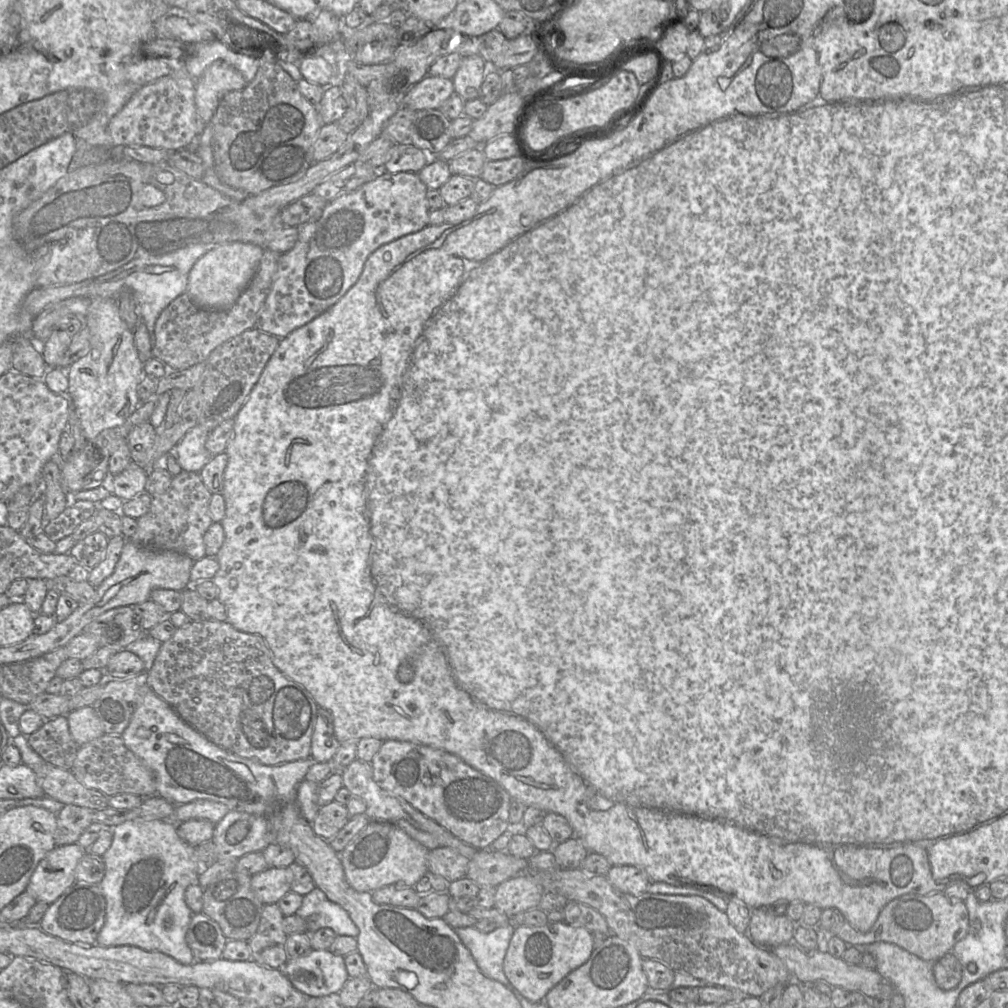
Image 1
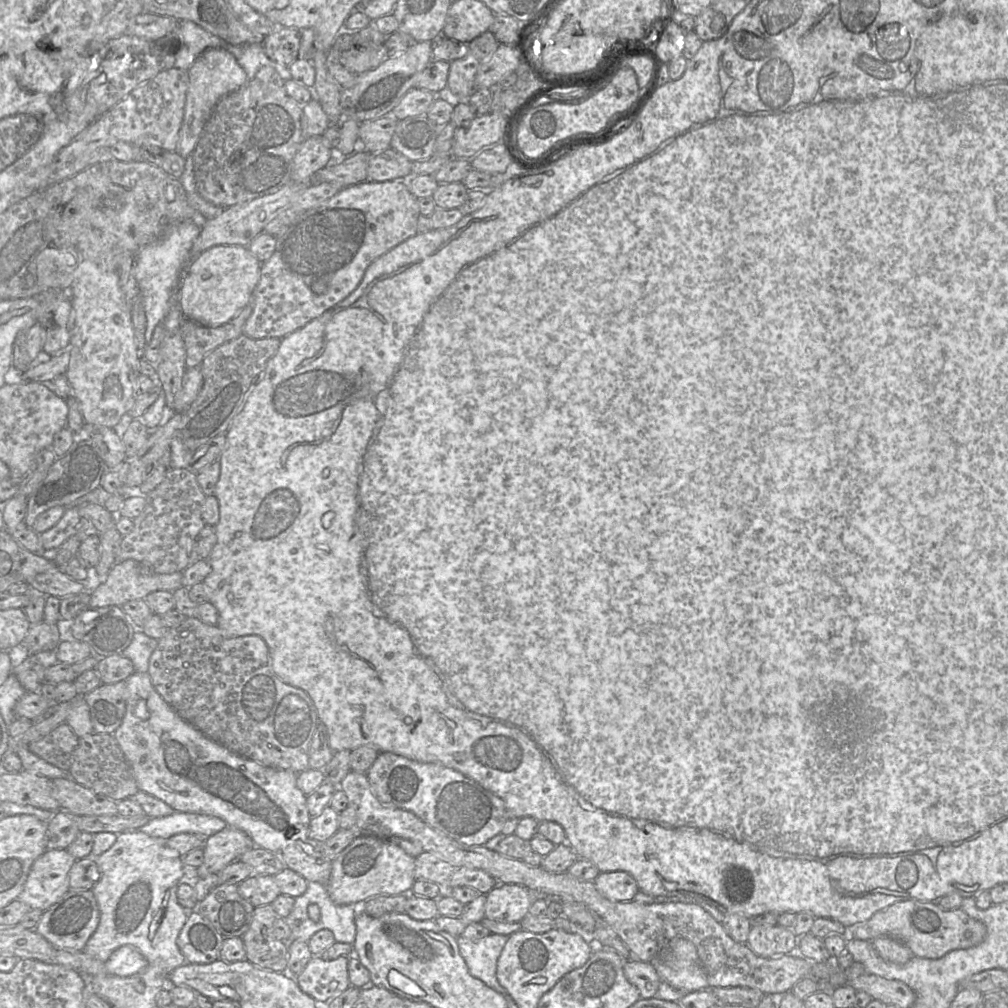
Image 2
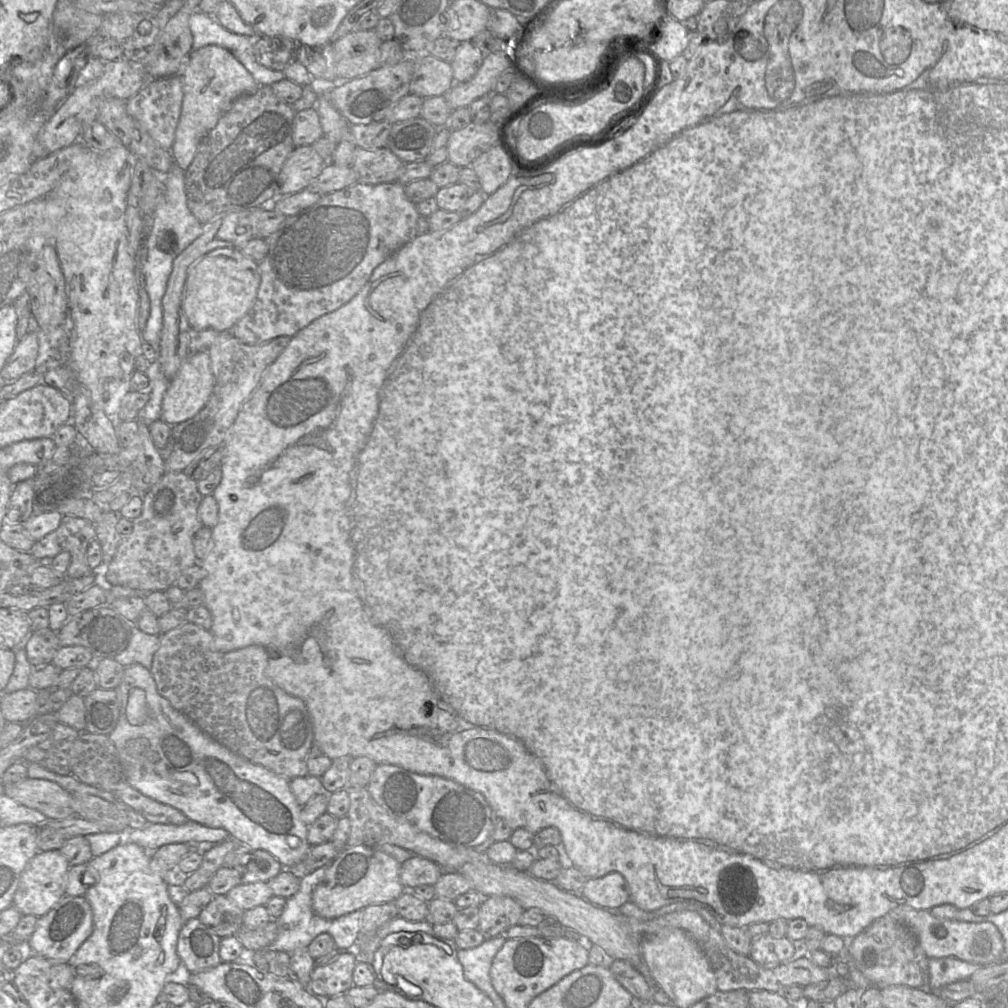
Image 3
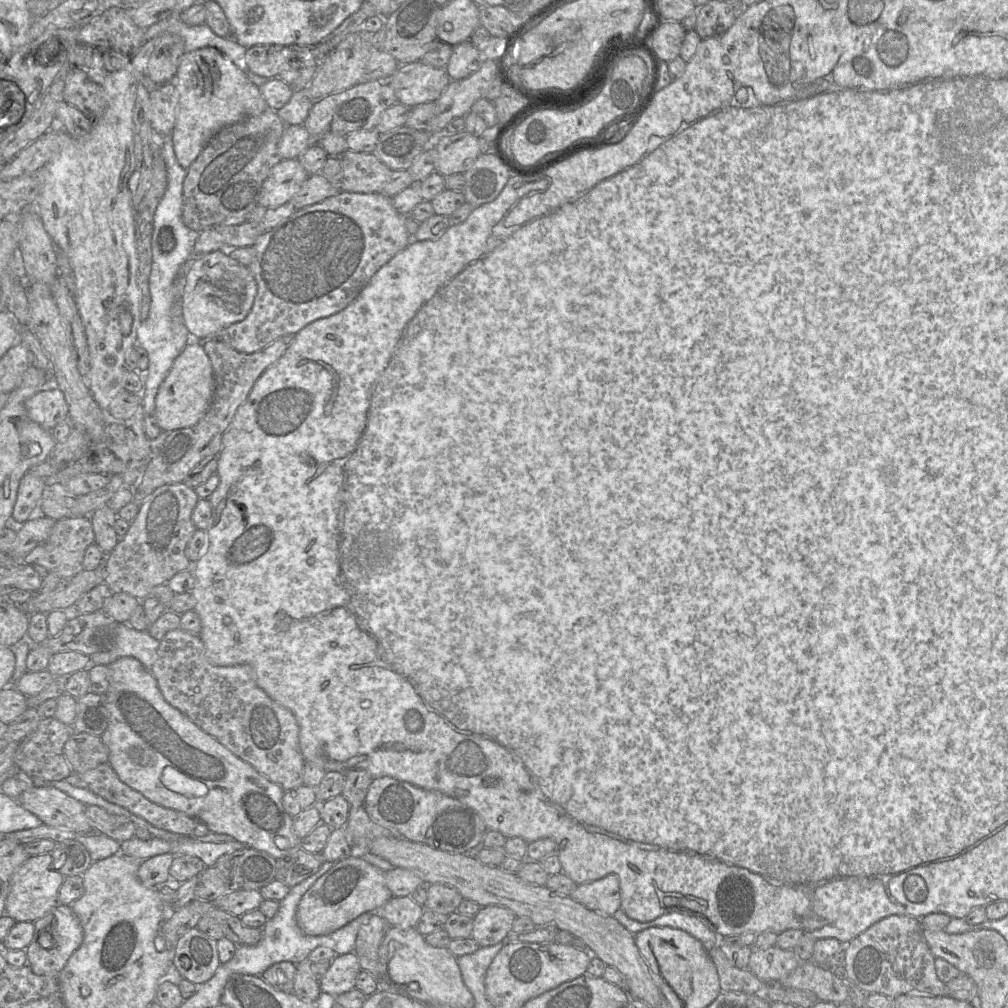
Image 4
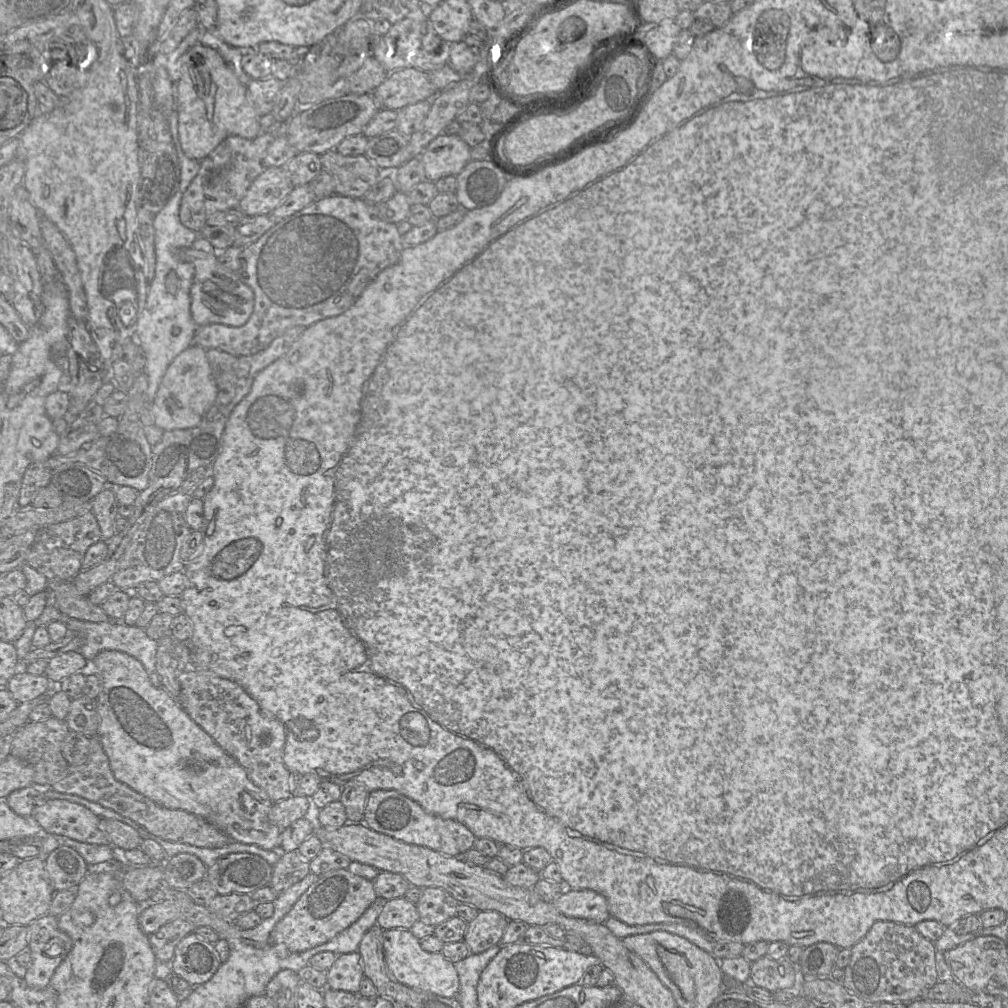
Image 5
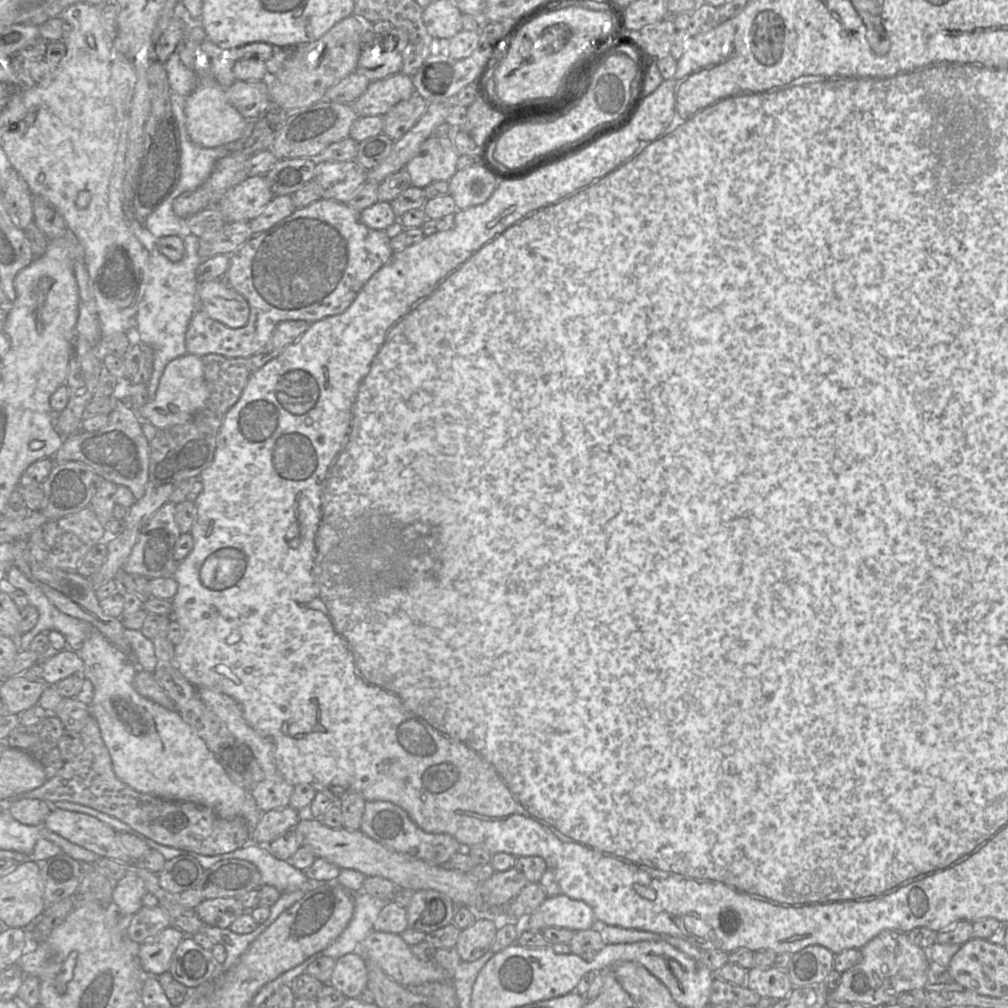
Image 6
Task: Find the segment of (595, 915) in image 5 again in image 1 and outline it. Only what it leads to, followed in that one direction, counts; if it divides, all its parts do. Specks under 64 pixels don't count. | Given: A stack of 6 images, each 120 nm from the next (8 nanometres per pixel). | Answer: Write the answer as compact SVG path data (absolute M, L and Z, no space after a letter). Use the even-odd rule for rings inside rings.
M633 865L611 866L606 878L620 892L632 895L646 892L651 882L644 869Z

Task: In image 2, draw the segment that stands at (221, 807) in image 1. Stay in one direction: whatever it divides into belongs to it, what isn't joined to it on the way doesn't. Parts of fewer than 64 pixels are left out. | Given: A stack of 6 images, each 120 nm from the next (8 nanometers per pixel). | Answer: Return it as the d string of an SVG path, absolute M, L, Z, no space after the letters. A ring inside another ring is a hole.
M175 811L168 816L149 819L139 831L166 840L179 833L199 834L207 838L227 826L224 820L215 816Z

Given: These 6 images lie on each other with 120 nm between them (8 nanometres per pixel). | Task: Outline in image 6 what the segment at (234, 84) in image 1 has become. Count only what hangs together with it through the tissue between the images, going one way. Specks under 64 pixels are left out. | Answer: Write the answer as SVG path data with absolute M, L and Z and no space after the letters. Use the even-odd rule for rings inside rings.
M188 30L178 45L181 62L193 70L197 77L197 85L185 102L186 128L191 140L205 148L215 148L239 140L248 120L227 100L225 89L214 78L208 55L201 49L199 42L190 38Z

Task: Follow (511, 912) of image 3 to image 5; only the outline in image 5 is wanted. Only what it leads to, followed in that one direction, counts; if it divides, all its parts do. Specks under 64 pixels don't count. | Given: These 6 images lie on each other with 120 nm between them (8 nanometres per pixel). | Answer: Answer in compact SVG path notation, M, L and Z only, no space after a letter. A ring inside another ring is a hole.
M478 911L476 917L468 923L463 941L472 954L484 952L499 944L508 921L505 916L497 911Z

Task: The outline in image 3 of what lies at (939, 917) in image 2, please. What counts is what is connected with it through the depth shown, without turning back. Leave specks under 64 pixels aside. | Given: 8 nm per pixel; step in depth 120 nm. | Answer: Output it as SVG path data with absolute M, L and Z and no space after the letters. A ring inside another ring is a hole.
M899 906L886 915L914 932L929 959L953 956L980 966L1001 962L1001 955L1004 950L1003 937L998 928L991 922L940 919L933 916L929 910L916 910L909 906Z

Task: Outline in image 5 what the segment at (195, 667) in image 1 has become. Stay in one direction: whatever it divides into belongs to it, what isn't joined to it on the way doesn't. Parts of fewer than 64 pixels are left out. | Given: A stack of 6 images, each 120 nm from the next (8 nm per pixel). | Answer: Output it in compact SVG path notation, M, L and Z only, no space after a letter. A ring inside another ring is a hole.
M175 642L173 657L177 661L181 693L180 706L211 738L245 769L249 779L261 788L273 803L297 795L300 777L283 761L286 741L283 724L265 715L257 701L239 684L212 672L196 670L189 643Z

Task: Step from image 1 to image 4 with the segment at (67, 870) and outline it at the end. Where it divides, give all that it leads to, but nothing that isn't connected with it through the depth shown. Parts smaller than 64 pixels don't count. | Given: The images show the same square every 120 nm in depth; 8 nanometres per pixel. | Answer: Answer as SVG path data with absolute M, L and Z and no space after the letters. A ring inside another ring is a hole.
M50 853L30 856L12 875L5 914L16 922L35 922L44 917L58 902L59 889L65 877L53 869Z

